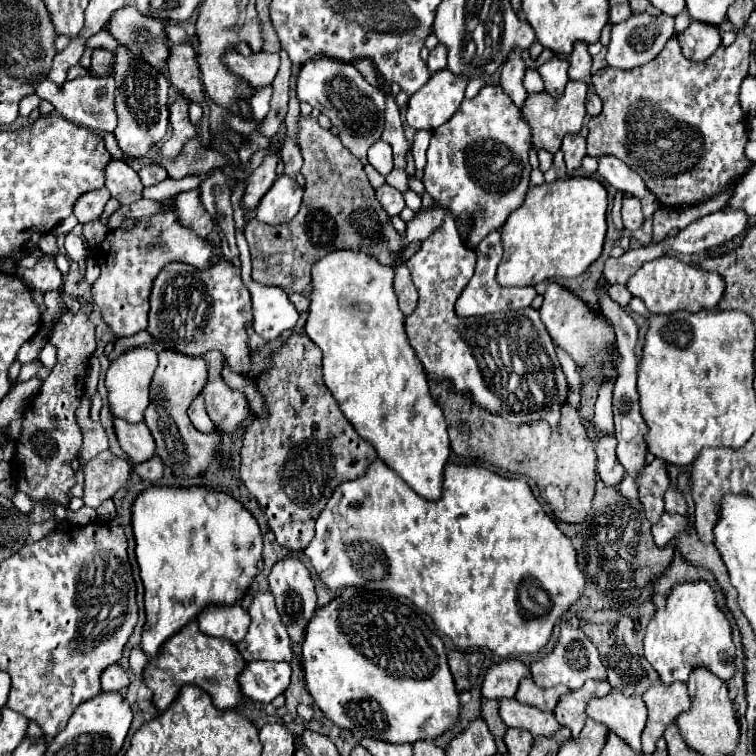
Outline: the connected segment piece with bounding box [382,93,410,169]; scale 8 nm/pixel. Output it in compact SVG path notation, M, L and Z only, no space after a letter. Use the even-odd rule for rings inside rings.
M392 93L386 95L386 121L384 121L382 141L390 143L392 149L394 149L394 167L404 169L410 143L404 137L404 127L402 127L402 121L400 121L400 107L398 107L396 97Z

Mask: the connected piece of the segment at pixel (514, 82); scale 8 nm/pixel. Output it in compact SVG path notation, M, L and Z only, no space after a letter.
M520 47L512 49L508 53L502 69L500 69L500 87L514 101L516 107L520 103L524 103L524 99L528 95L524 85L522 85L522 79L524 79L524 73L526 73L526 65L524 65L520 53L522 53Z

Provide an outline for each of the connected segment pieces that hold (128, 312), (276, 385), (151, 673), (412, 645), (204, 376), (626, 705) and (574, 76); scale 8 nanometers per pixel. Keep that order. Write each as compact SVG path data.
M176 197L160 201L164 207L162 213L154 217L136 219L128 229L108 231L106 239L98 247L96 261L100 265L100 277L92 285L92 295L96 305L102 311L104 321L110 325L114 335L126 337L148 327L148 309L150 309L150 289L156 275L168 263L182 261L194 269L206 269L212 257L212 245L198 237L192 229L184 227L176 213Z
M292 333L282 347L270 353L268 365L256 377L256 387L264 397L268 417L252 417L242 437L240 477L248 491L258 499L268 517L268 527L282 547L302 551L314 537L316 517L322 513L328 497L342 481L362 477L376 459L376 449L364 441L352 423L340 411L336 399L322 381L322 353L304 333Z
M192 619L188 625L184 625L178 633L174 633L158 651L156 657L148 661L144 667L144 683L152 691L152 703L156 709L166 711L170 703L176 699L178 691L182 685L192 683L204 689L210 697L212 703L218 709L234 709L238 707L244 699L240 697L240 689L236 685L236 673L244 667L244 659L240 657L238 649L234 643L218 637L210 637L200 631L198 621Z
M348 587L340 591L326 607L320 607L304 631L302 643L304 683L320 711L338 727L360 737L380 737L392 743L414 743L436 739L452 729L458 719L460 699L452 673L448 669L442 639L430 631L420 615L404 603L398 603L386 591Z
M160 351L158 367L150 381L150 405L144 413L144 421L154 435L156 453L162 457L164 465L172 467L176 479L172 485L194 485L214 459L214 453L220 449L218 433L200 433L188 419L186 411L190 403L202 393L208 381L208 365L202 357L188 357L176 351Z
M612 687L608 695L590 699L586 713L596 721L604 721L604 725L628 741L636 753L642 751L640 735L646 725L646 703L642 697L626 697L618 687Z
M576 43L572 53L568 55L568 61L570 61L568 77L572 81L584 81L586 85L592 85L592 75L590 75L592 57L588 53L588 45L586 43Z

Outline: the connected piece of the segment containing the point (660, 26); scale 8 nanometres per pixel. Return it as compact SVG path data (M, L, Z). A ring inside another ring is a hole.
M632 13L628 19L624 19L620 23L612 23L612 39L608 45L606 61L610 67L616 67L616 69L640 67L640 65L652 61L674 35L676 35L676 29L674 29L672 15L662 13L662 15L654 17L650 13Z

